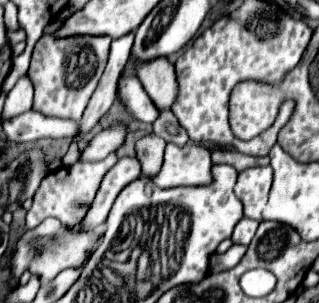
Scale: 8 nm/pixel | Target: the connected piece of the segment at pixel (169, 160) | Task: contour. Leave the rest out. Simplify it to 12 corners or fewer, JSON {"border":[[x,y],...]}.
{"border":[[202,144],[166,146],[158,188],[212,180]]}

